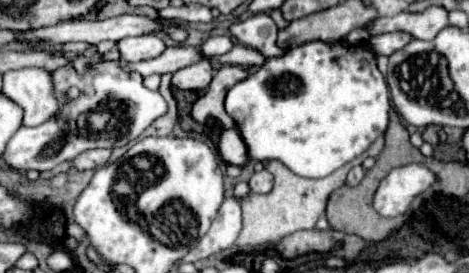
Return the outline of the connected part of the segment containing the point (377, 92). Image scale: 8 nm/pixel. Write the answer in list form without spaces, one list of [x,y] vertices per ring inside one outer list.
[[[342,39],[306,41],[286,49],[280,57],[268,57],[256,73],[226,93],[226,113],[234,119],[248,147],[248,157],[254,161],[278,159],[300,177],[326,177],[362,155],[388,129],[390,107],[390,89],[378,71],[376,55]]]

